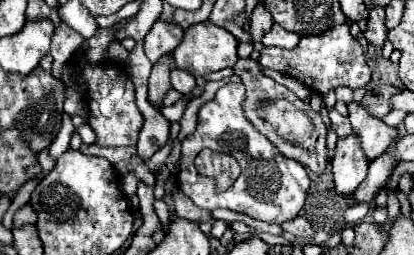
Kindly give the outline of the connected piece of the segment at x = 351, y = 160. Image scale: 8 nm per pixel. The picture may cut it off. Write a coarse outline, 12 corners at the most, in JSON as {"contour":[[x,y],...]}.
{"contour":[[353,134],[337,142],[331,164],[337,194],[353,200],[369,160]]}

